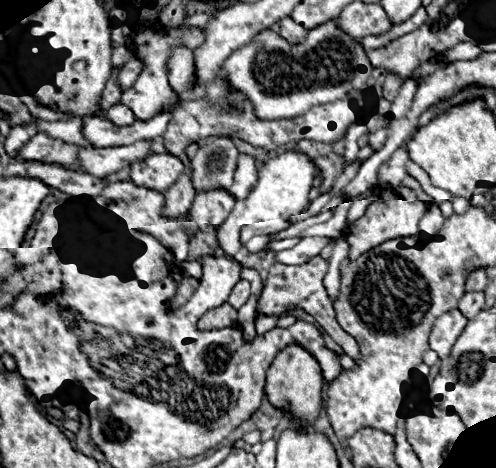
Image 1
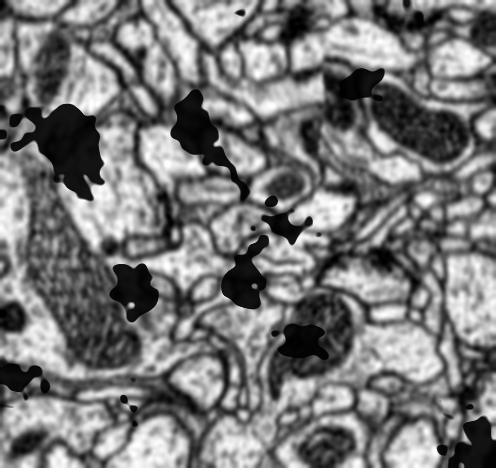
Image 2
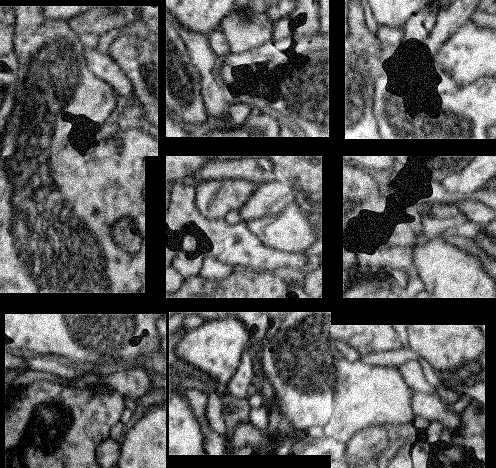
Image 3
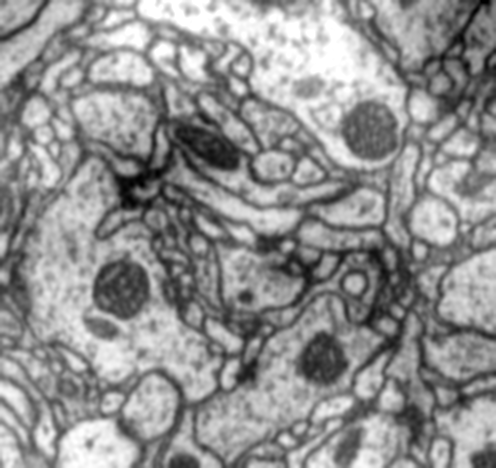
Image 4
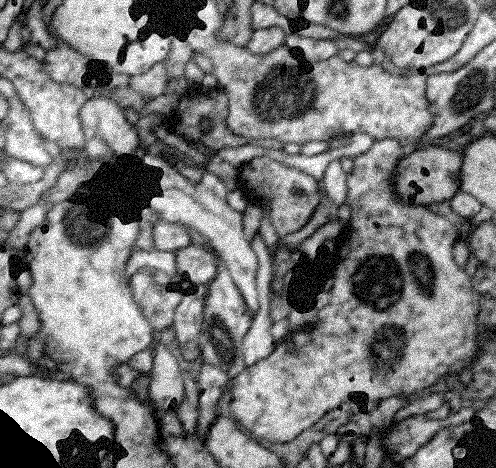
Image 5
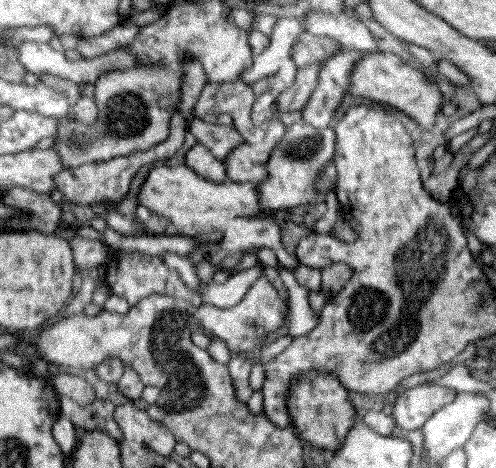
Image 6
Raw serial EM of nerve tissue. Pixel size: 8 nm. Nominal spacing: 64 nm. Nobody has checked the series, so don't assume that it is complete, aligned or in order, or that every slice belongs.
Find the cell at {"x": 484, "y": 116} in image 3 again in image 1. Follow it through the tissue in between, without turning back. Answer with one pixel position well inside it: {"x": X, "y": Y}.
{"x": 276, "y": 75}

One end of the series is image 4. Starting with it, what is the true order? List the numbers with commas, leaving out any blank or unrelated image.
4, 5, 6, 1, 2, 3

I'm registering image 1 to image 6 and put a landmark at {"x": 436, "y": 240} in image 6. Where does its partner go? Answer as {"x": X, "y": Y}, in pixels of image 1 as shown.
{"x": 106, "y": 352}

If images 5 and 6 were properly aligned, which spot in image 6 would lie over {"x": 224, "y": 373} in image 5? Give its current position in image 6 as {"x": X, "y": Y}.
{"x": 317, "y": 128}

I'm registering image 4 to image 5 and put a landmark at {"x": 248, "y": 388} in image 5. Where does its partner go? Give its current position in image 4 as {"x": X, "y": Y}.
{"x": 142, "y": 122}

